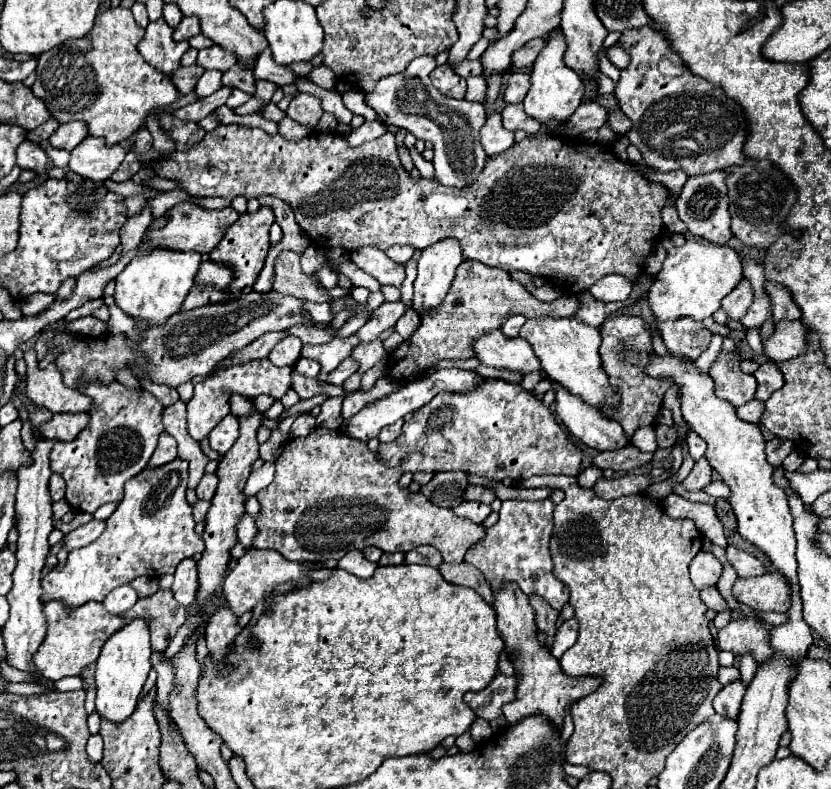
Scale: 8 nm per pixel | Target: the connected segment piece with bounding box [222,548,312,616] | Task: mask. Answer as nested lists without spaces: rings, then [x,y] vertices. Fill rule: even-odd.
[[[248,548],[246,554],[238,560],[238,564],[228,572],[228,576],[224,580],[224,586],[222,586],[222,592],[224,592],[224,598],[232,604],[232,610],[236,612],[236,616],[242,616],[244,612],[252,610],[256,606],[256,602],[260,602],[264,598],[264,594],[272,592],[280,582],[296,580],[298,588],[306,586],[310,580],[304,576],[304,570],[312,570],[312,566],[310,564],[302,564],[302,562],[284,560],[274,550]]]

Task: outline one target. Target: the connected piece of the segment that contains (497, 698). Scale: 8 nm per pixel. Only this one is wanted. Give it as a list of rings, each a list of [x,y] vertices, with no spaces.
[[[496,674],[494,680],[480,692],[468,692],[464,702],[484,720],[494,720],[502,716],[502,706],[516,698],[516,678],[506,674]]]

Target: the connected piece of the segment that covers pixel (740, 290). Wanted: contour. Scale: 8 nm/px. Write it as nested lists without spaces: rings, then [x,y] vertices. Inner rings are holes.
[[[742,278],[740,284],[728,296],[724,296],[722,308],[728,312],[728,316],[732,320],[740,320],[744,316],[744,312],[750,308],[752,298],[754,298],[752,284],[746,278]]]

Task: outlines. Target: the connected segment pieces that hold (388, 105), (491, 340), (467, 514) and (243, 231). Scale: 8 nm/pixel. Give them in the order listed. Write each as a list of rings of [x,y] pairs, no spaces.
[[[418,56],[408,64],[408,68],[404,68],[404,72],[380,80],[374,92],[364,96],[364,102],[388,126],[404,128],[418,140],[430,140],[436,150],[436,160],[432,160],[436,182],[464,190],[474,184],[486,164],[484,148],[480,144],[480,128],[486,122],[486,110],[478,102],[442,96],[430,82],[430,72],[434,68],[434,56]]]
[[[500,330],[476,336],[472,348],[484,366],[508,368],[512,372],[520,370],[522,374],[540,372],[540,364],[528,342],[522,338],[506,338]]]
[[[462,502],[460,506],[456,506],[456,508],[454,508],[454,512],[456,512],[458,516],[464,516],[464,518],[468,518],[468,520],[476,522],[476,524],[482,524],[482,522],[488,518],[488,514],[490,514],[492,510],[490,510],[490,506],[486,506],[486,504]]]
[[[262,206],[256,214],[242,214],[236,220],[236,224],[232,224],[228,228],[228,232],[224,234],[224,238],[218,244],[218,248],[208,254],[210,260],[214,260],[218,264],[228,264],[232,268],[234,278],[232,278],[230,286],[226,290],[220,290],[220,288],[216,288],[212,284],[202,286],[202,288],[198,284],[194,284],[190,288],[190,294],[188,294],[186,302],[184,302],[184,308],[198,308],[198,306],[208,306],[208,304],[220,304],[220,302],[228,302],[232,298],[240,298],[240,296],[252,292],[252,286],[254,286],[254,282],[256,282],[256,278],[258,278],[258,274],[260,274],[260,270],[264,266],[264,260],[266,260],[266,254],[268,254],[268,248],[270,248],[268,230],[270,230],[272,224],[274,224],[274,216],[272,216],[272,210],[266,208],[266,206]]]

